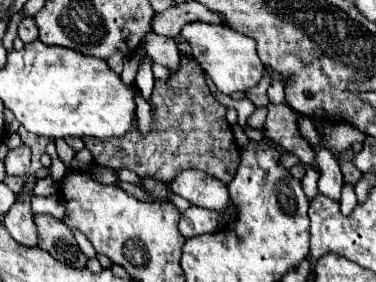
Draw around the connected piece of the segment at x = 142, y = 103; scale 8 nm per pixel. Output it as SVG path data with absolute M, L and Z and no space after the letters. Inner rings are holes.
M135 85L135 101L137 101L137 121L139 121L139 129L143 135L149 133L149 125L151 125L151 107L149 103L143 99L139 87Z

